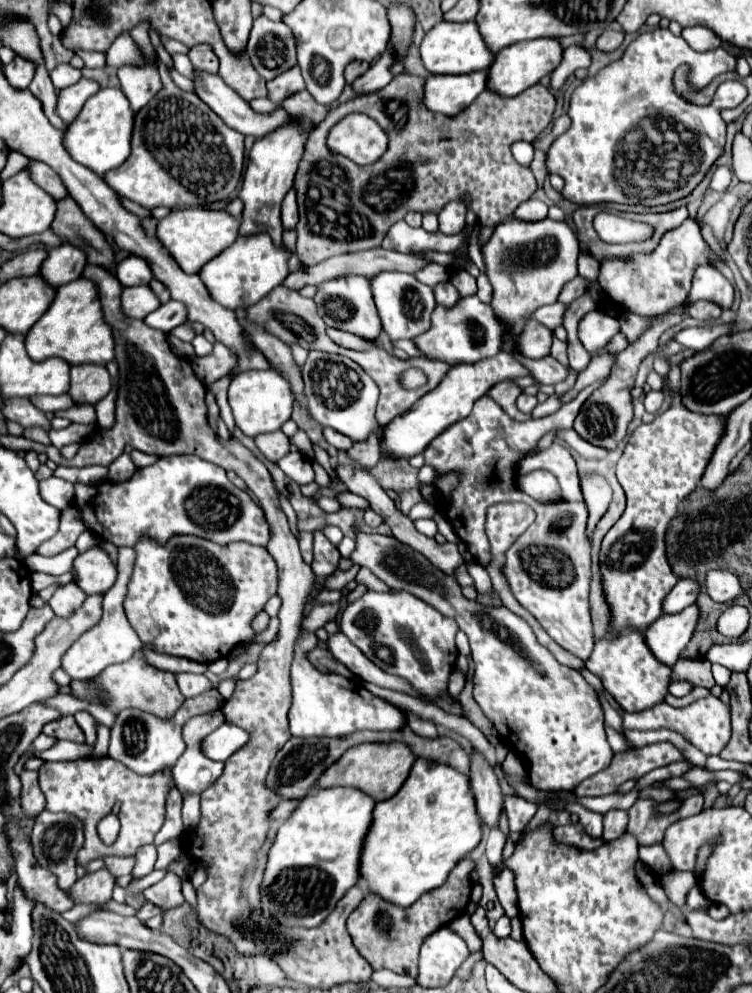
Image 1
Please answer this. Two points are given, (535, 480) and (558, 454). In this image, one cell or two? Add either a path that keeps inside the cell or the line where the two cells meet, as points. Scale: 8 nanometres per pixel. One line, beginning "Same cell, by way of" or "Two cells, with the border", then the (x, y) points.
Two cells, with the border (517, 476), (538, 469), (551, 471), (558, 478), (563, 500)

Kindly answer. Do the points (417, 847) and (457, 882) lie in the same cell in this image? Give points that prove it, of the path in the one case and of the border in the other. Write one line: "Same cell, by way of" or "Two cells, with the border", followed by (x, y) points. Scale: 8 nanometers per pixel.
Two cells, with the border (400, 905), (402, 907), (410, 907), (422, 895), (434, 889), (442, 888), (450, 873), (453, 872), (454, 867), (469, 856)

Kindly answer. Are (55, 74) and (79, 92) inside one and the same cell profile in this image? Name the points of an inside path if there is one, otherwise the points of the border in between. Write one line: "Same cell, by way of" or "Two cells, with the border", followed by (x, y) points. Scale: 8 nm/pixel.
Two cells, with the border (58, 91), (71, 87), (72, 85), (74, 85), (74, 83), (77, 83), (85, 75)

